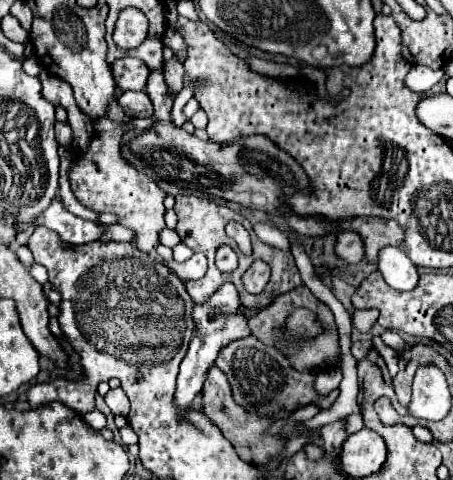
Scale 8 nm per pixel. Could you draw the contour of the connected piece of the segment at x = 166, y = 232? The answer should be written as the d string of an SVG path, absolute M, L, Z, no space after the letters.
M165 227L159 233L159 241L161 244L173 248L174 246L181 242L181 239L175 229Z

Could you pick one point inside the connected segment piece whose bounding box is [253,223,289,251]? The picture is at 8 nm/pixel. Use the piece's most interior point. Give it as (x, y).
(265, 232)

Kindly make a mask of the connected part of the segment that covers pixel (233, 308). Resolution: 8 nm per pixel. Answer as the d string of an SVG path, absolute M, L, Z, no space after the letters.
M225 285L221 287L209 303L205 305L195 305L193 309L193 317L197 319L197 335L193 337L189 351L181 363L181 371L177 377L177 405L179 407L191 407L195 395L203 389L205 383L205 375L209 371L209 367L213 367L213 361L217 359L217 353L225 347L225 343L241 339L241 337L249 337L251 331L247 327L247 317L239 313L241 303L239 303L239 295L237 289L233 285Z

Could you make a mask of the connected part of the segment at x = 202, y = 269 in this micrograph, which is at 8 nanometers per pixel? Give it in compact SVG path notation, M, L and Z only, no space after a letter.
M195 253L189 261L178 263L175 261L162 261L173 270L183 281L191 281L191 279L201 279L207 273L207 257L201 253Z

